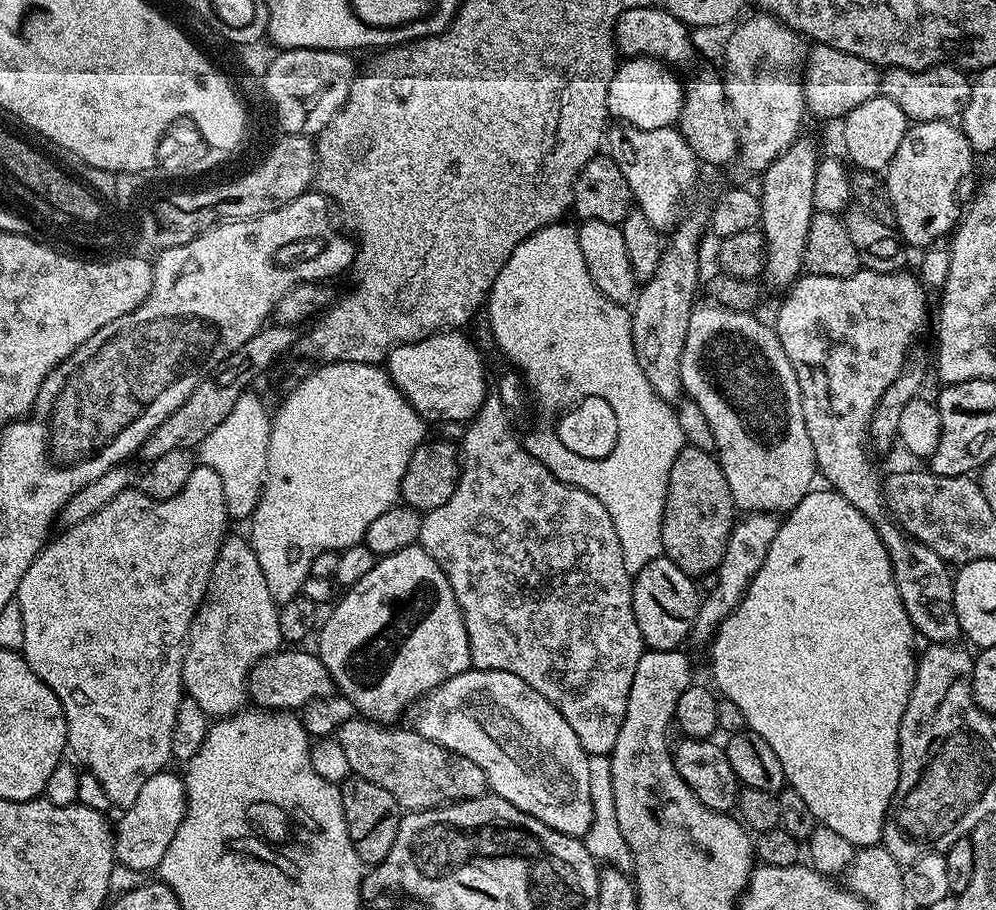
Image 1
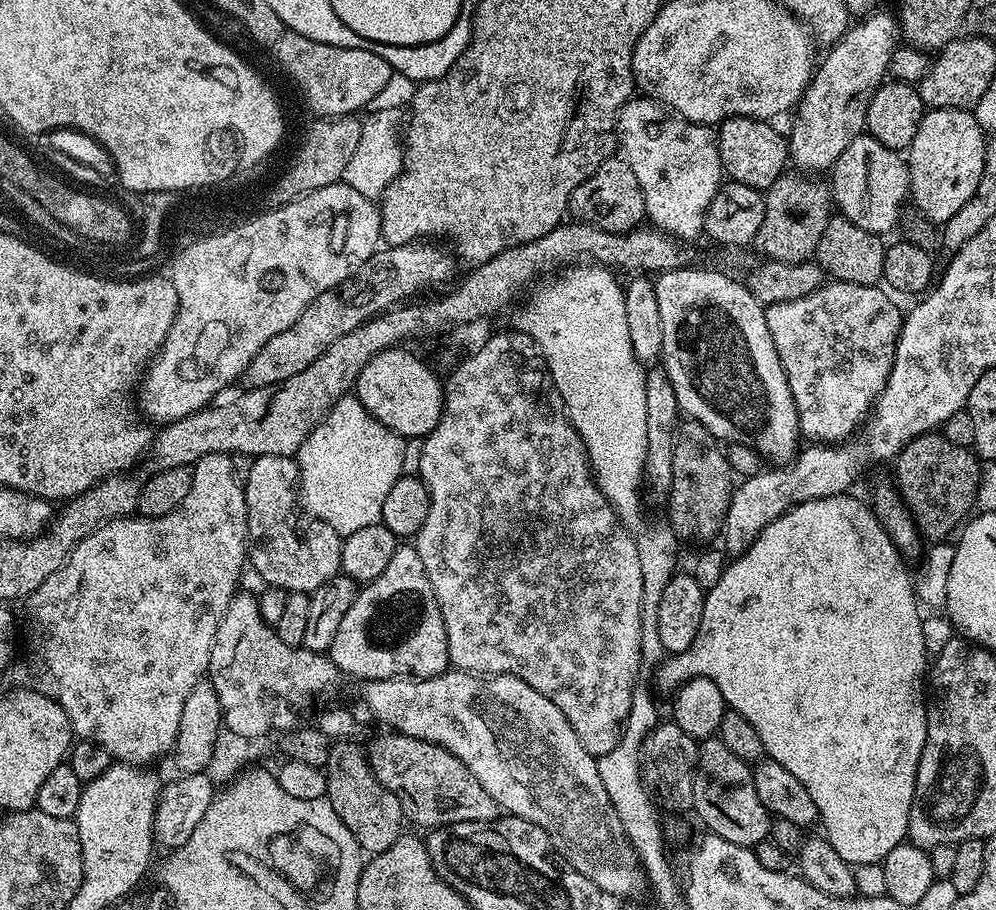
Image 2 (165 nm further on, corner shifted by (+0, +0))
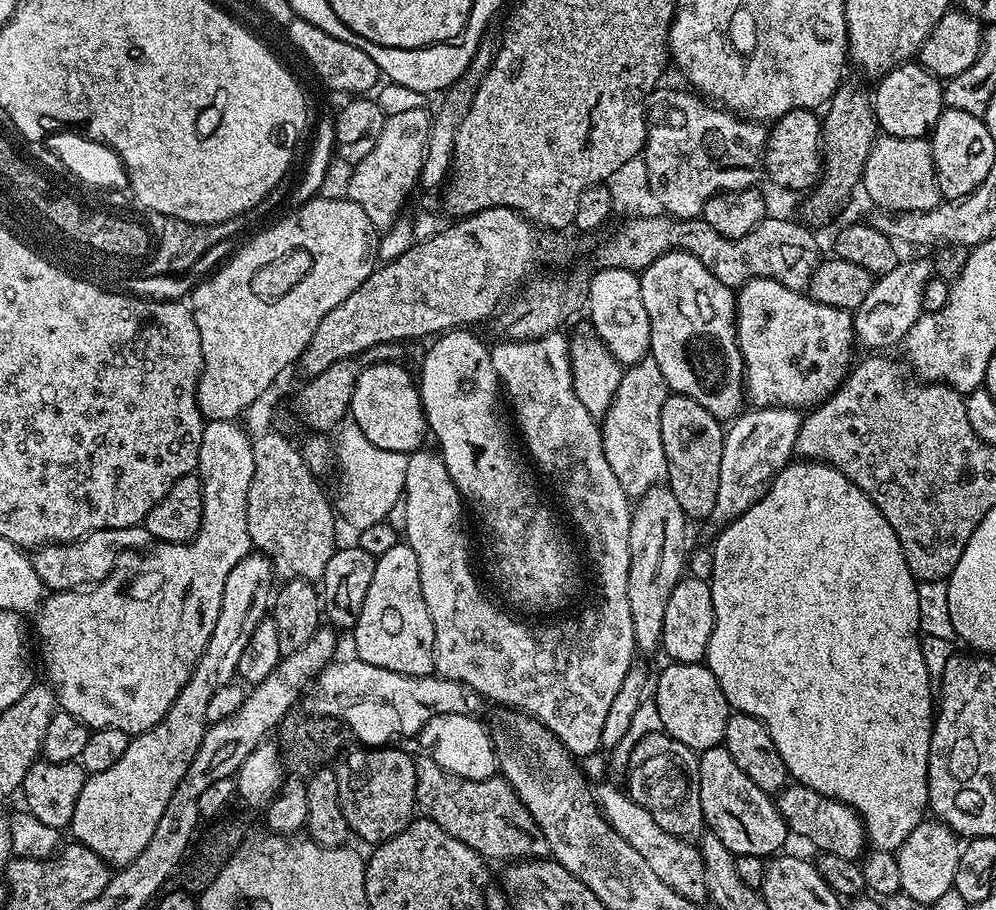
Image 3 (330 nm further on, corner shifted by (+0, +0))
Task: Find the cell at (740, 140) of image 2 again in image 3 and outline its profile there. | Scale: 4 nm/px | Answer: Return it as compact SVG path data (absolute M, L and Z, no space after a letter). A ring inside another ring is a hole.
M799 108L790 110L781 120L771 125L768 140L764 144L763 171L780 188L789 188L792 192L803 193L815 188L822 171L822 145L820 143L821 117L813 109Z

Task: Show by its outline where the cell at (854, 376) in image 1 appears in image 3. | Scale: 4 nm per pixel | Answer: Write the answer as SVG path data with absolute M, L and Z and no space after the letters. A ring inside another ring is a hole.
M747 280L736 292L736 341L744 359L747 399L761 408L797 410L827 400L850 371L848 351L854 348L852 317L847 308L819 304L804 292L795 292L773 280Z

